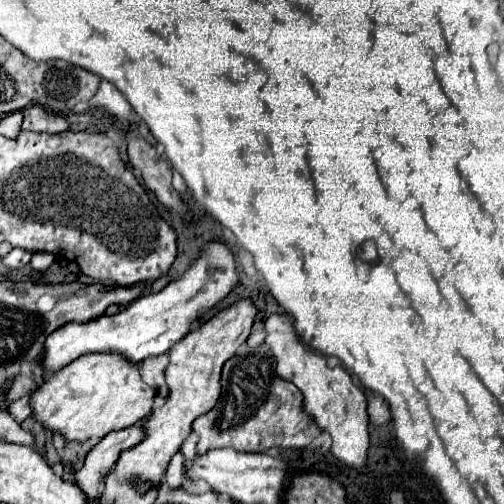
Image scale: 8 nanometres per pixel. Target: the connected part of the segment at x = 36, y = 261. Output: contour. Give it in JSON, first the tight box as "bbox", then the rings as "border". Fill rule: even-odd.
{"bbox":[31,253,55,271],"border":[[[33,253],[33,257],[31,257],[31,267],[35,269],[35,271],[45,271],[51,263],[55,261],[55,255],[49,255],[49,253]]]}

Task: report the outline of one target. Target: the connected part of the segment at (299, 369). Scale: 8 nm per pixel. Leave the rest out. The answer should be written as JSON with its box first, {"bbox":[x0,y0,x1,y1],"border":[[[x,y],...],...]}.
{"bbox":[265,315,369,467],"border":[[[271,315],[265,321],[267,339],[265,343],[271,347],[277,359],[277,373],[297,385],[305,397],[305,411],[313,417],[313,421],[323,429],[329,431],[333,437],[331,453],[349,467],[363,467],[369,449],[369,433],[367,433],[367,401],[365,393],[353,385],[351,375],[341,367],[329,367],[323,355],[317,355],[305,349],[299,343],[299,337],[293,329],[293,323],[285,315]]]}

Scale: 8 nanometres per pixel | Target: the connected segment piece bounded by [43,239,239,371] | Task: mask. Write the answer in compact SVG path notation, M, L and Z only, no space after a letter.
M213 239L205 243L203 251L187 267L187 271L159 293L141 295L117 315L101 315L87 323L67 323L65 327L53 331L45 341L43 369L59 371L85 353L117 351L137 363L145 361L147 357L167 353L191 331L193 323L197 323L235 289L237 281L239 275L235 269L233 253L225 243Z

